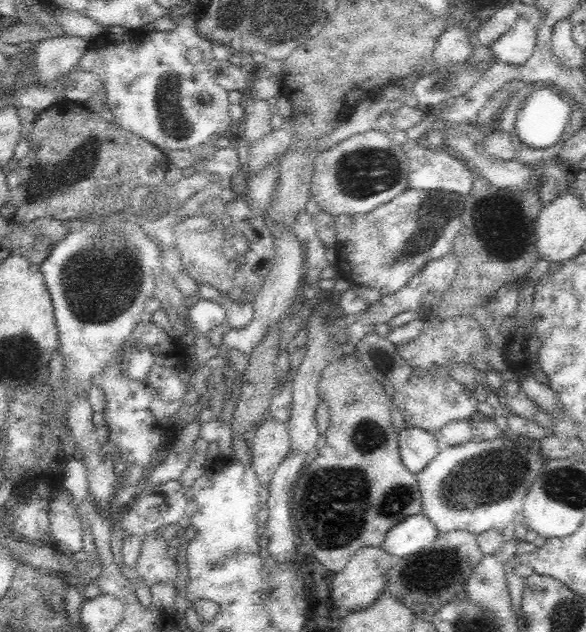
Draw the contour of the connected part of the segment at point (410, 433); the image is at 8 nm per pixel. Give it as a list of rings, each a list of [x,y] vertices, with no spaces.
[[[416,427],[399,430],[399,452],[408,471],[419,474],[439,452],[437,439],[433,433]]]

